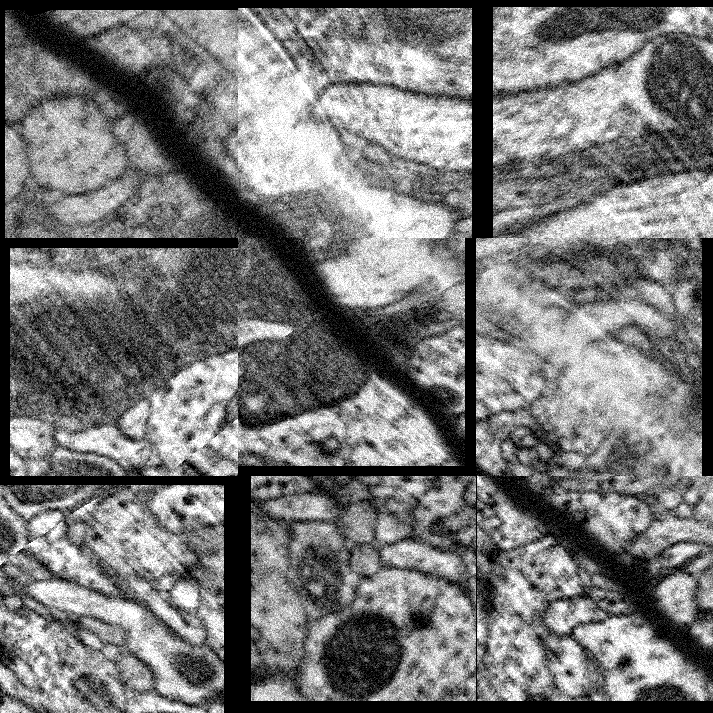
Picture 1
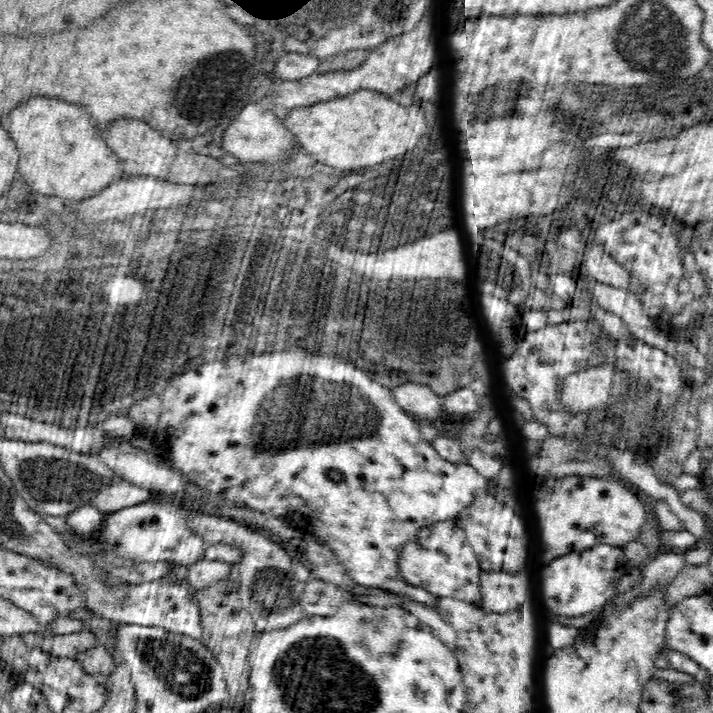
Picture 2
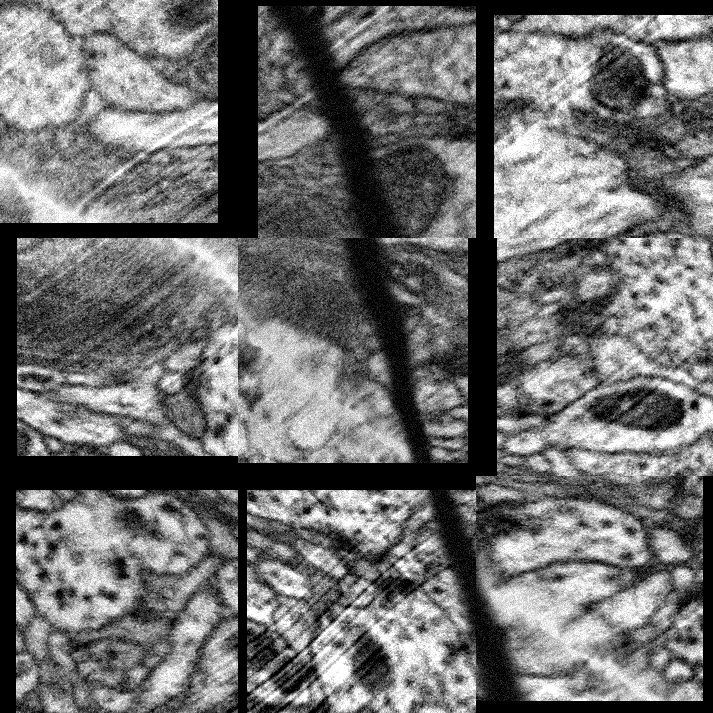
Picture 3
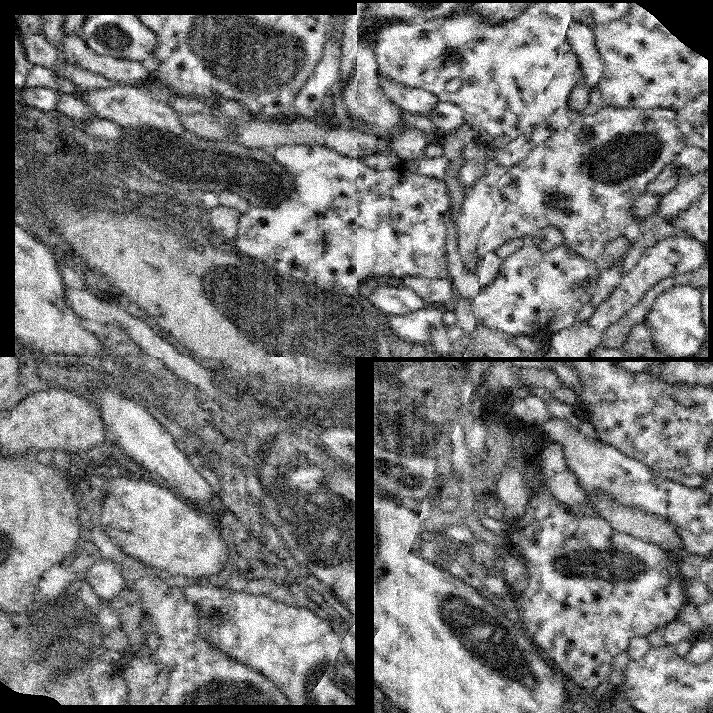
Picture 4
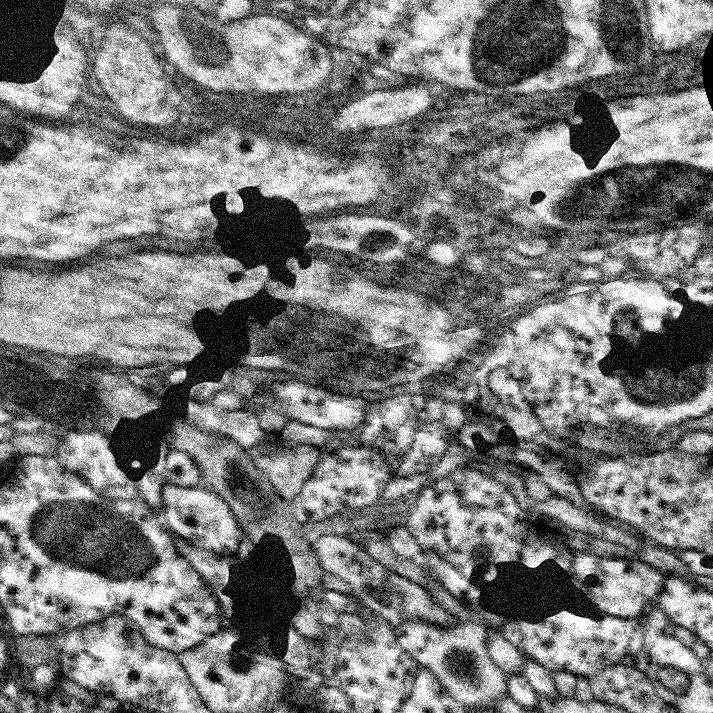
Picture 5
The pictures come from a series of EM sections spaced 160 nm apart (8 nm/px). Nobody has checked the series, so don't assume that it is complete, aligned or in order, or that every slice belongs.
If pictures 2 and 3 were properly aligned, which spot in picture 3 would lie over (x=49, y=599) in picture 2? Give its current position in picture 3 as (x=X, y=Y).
(x=76, y=581)

